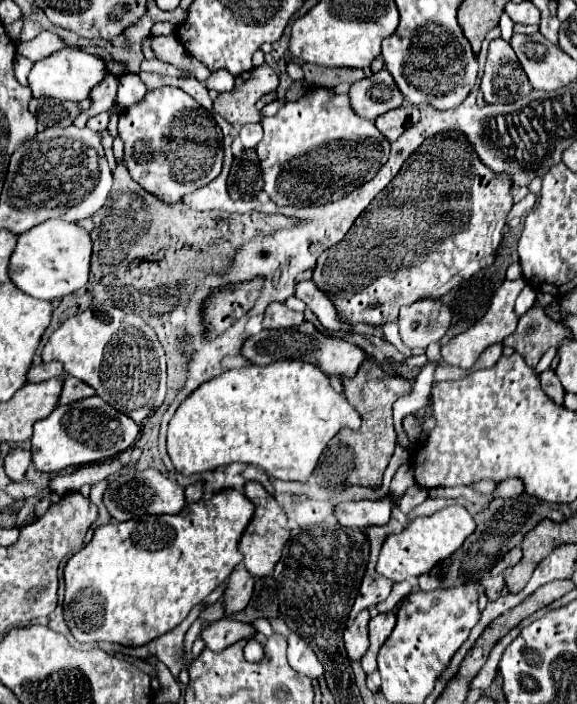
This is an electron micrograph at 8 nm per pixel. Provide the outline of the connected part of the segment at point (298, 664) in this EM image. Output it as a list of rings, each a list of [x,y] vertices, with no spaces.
[[[298,635],[288,637],[288,663],[292,665],[294,671],[306,675],[306,677],[322,677],[324,675],[324,665],[312,651],[312,647],[300,639]]]

